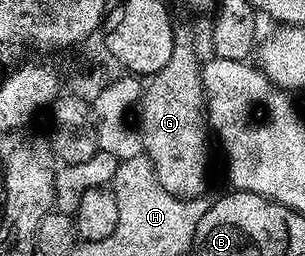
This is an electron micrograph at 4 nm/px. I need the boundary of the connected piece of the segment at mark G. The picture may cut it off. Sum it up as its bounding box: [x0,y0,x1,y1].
[137,23,212,198]

